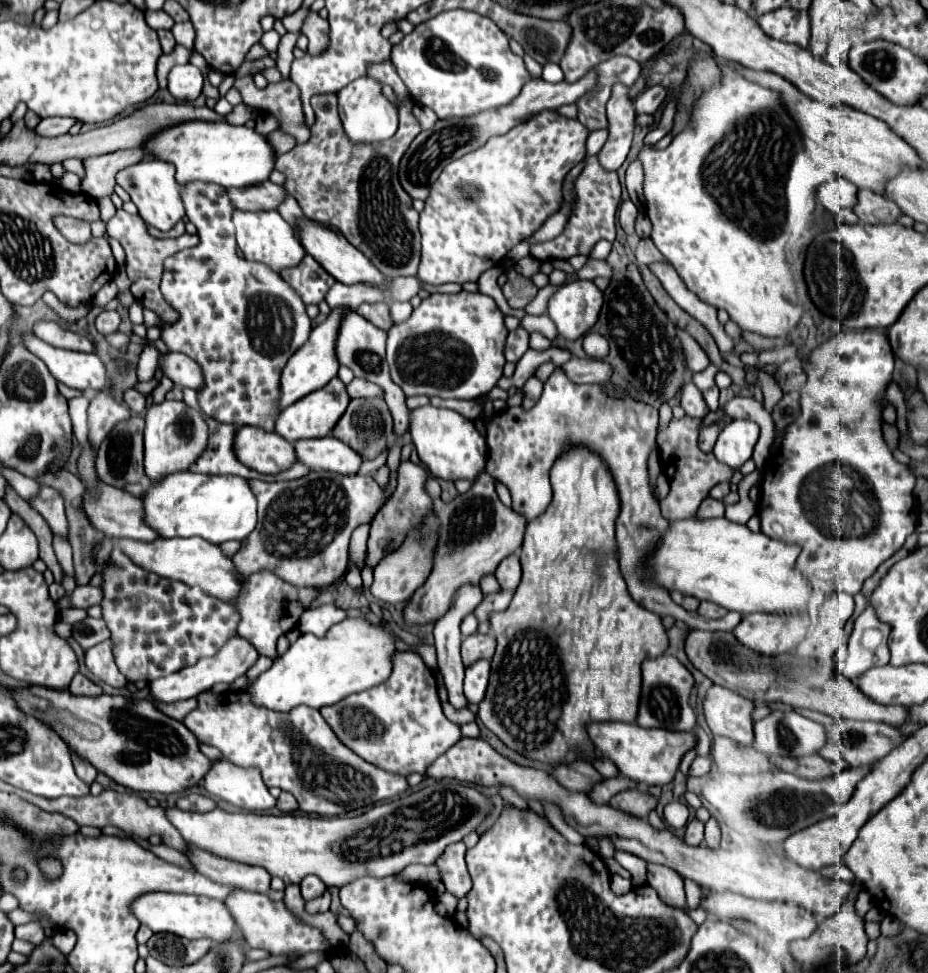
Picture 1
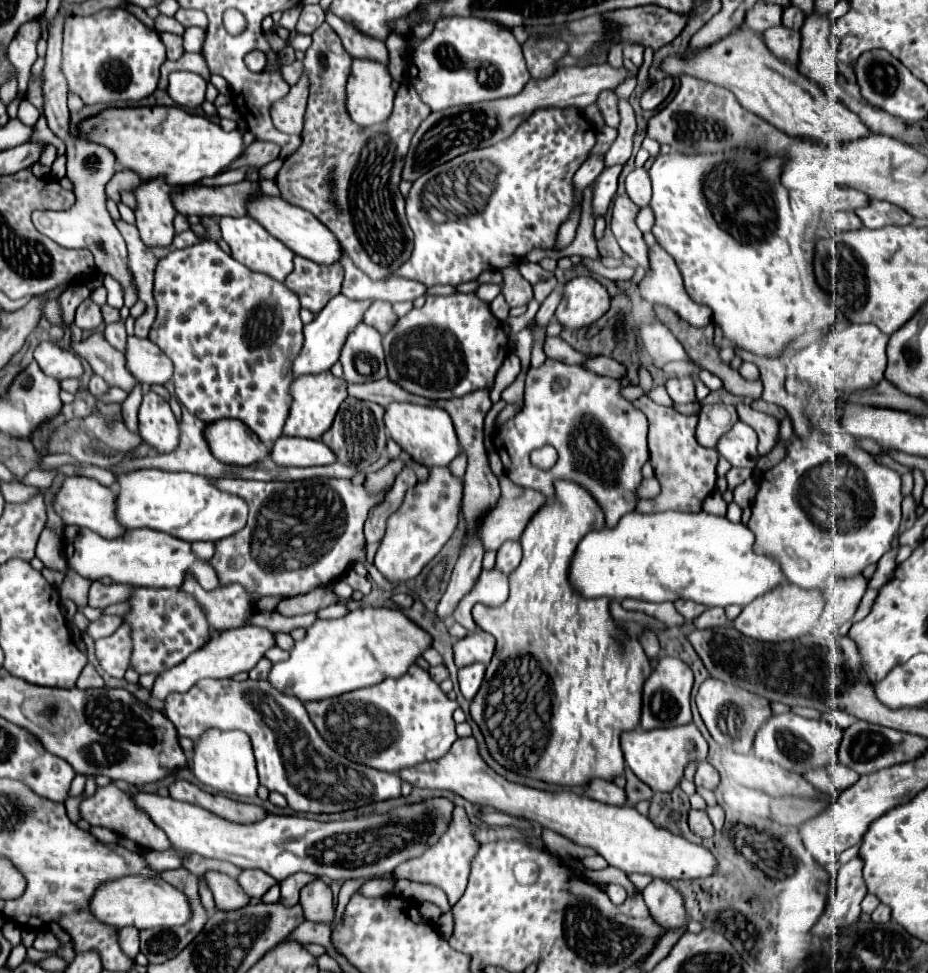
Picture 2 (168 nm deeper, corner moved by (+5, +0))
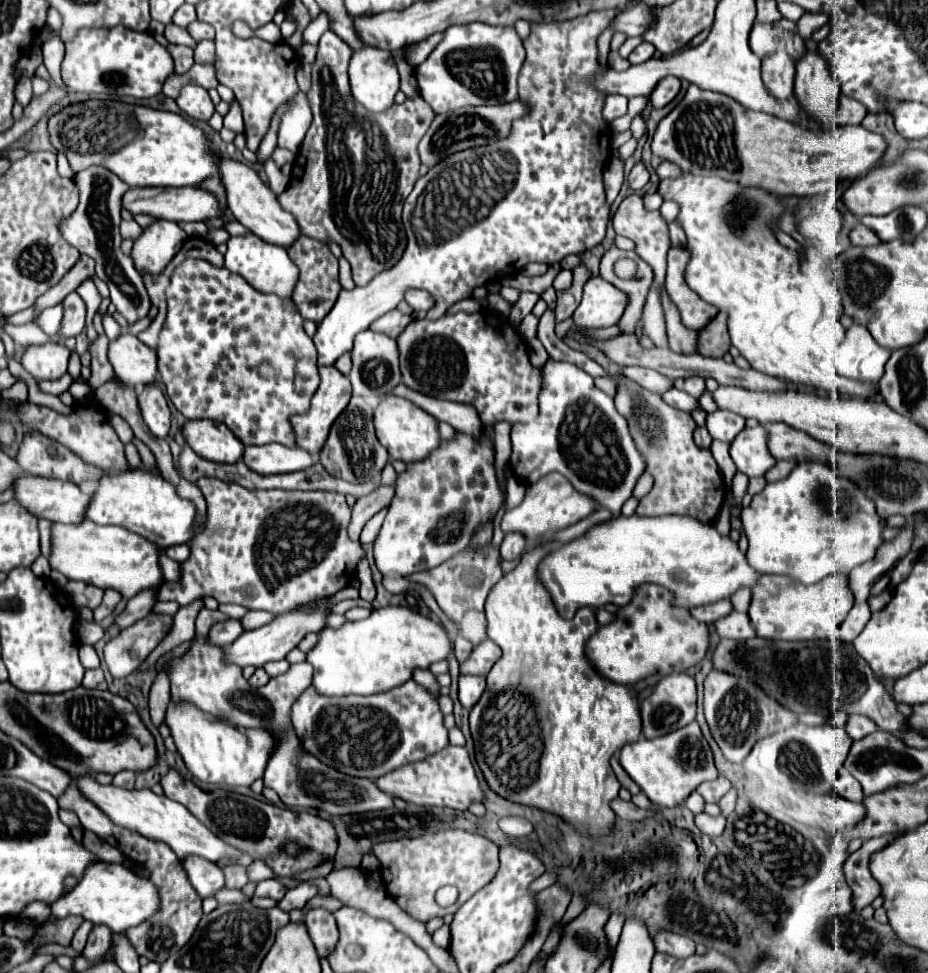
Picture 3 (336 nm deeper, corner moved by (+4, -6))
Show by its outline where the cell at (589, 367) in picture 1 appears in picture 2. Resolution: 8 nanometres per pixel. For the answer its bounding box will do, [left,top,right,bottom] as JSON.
[582,357,626,379]

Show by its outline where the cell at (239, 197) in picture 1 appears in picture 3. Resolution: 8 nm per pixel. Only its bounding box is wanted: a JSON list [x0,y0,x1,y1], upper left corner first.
[123,187,225,221]

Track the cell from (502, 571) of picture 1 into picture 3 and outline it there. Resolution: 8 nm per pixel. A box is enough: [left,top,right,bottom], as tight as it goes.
[501,533,525,559]

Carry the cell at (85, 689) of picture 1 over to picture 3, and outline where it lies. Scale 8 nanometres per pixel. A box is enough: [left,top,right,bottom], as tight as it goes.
[83,669,107,689]

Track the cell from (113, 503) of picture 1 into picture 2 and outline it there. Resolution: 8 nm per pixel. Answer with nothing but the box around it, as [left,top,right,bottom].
[54,477,126,539]

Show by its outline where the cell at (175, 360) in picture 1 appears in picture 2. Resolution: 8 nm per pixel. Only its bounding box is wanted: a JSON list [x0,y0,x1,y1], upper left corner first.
[126,337,174,385]

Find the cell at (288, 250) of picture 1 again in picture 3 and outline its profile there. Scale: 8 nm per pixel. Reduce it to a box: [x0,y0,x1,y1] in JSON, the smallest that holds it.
[225,235,299,299]

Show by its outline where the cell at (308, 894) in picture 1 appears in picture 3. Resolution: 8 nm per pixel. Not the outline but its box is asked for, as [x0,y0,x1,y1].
[305,909,339,957]

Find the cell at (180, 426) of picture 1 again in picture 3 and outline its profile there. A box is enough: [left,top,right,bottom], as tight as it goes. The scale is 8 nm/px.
[137,385,169,437]

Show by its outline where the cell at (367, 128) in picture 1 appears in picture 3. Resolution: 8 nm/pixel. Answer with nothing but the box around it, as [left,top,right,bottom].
[349,47,399,113]

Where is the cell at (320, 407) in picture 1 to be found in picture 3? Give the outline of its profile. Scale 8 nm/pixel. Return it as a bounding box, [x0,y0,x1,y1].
[291,365,351,455]

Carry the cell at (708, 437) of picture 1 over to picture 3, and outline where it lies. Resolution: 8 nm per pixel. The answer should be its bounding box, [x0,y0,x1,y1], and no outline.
[707,411,745,441]

